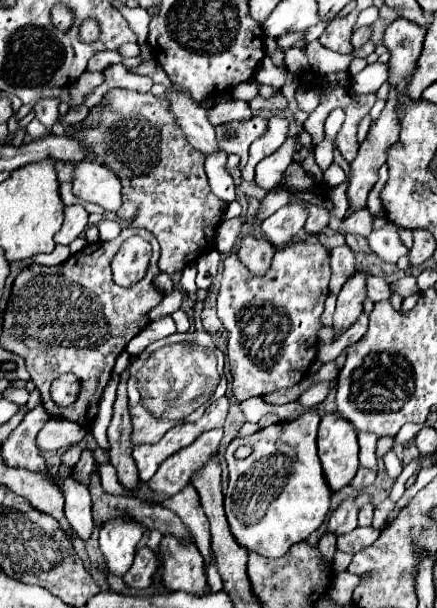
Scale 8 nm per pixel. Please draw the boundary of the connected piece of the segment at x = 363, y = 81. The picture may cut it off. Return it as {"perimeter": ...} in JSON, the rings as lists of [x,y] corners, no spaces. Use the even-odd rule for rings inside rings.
{"perimeter":[[[373,63],[353,77],[353,91],[361,95],[375,93],[385,81],[387,81],[387,65]]]}

